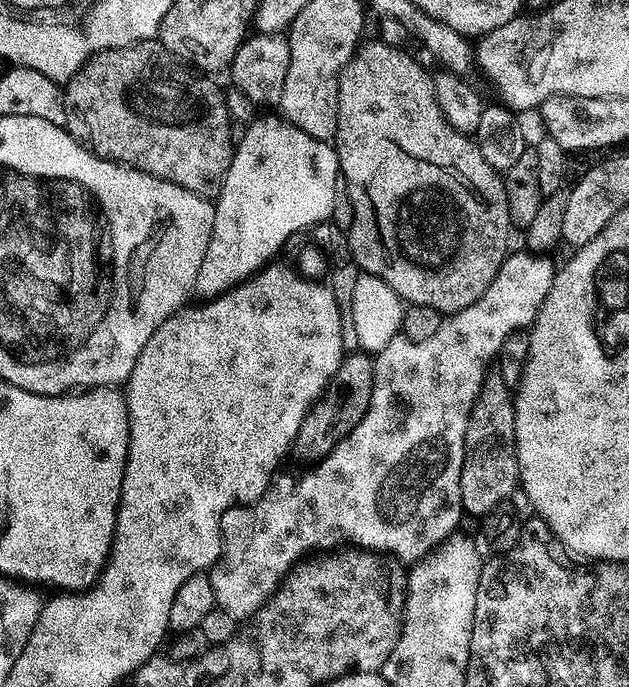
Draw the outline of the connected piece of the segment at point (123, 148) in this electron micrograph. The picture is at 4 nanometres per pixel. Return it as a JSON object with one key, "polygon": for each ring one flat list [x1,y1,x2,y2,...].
{"polygon":[[156,38,96,52,67,80,64,99,67,107,80,115,88,131,87,143,102,159,127,164,166,182,174,182,199,196,215,198,220,195,234,151,234,121,228,115,225,93,220,93,208,81,211,79,193,74,187,67,168,64,168,60,170,54]]}

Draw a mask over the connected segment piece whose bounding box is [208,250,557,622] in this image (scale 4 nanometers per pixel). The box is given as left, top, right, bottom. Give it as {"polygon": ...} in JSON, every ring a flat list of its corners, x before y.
{"polygon":[[521,250,521,252,513,251,502,262,502,266,498,270,494,282,490,282,490,286,482,294,482,298,478,298,473,304,466,306,462,310,445,315,438,330,430,338,412,341,403,334,393,338,390,346,386,346,381,352,375,353,374,386,372,389,376,391,376,400,370,398,370,406,366,410,362,422,358,422,358,426,354,426,352,433,340,440,336,444,336,448,328,456,315,461,309,467,312,469,301,480,295,480,294,477,283,476,283,474,277,475,272,483,268,485,268,489,264,491,264,499,257,500,255,504,251,505,249,512,252,513,248,516,248,533,245,536,236,536,236,515,238,514,236,508,226,510,222,514,222,518,220,519,222,551,220,559,212,565,208,572,210,582,214,586,216,608,219,611,230,614,237,622,251,621,252,617,260,611,261,606,279,588,281,580,292,571,297,562,303,561,313,550,324,550,339,545,336,543,340,539,349,540,352,543,349,545,355,546,360,550,371,550,387,554,401,562,415,562,423,560,432,549,437,548,445,538,452,535,453,532,461,527,460,516,463,517,465,515,465,510,462,506,460,475,462,474,462,462,464,461,466,426,470,418,470,410,474,406,478,390,486,375,486,367,484,368,484,366,491,358,493,361,493,358,500,351,502,342,506,342,506,338,511,332,531,329,532,323,536,321,538,310,542,306,542,302,546,302,546,294,550,294,550,286,556,277,557,265,555,263,551,264,548,259,547,255,533,254,527,250]]}

